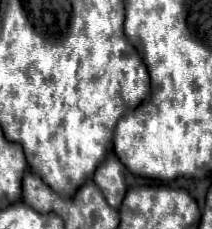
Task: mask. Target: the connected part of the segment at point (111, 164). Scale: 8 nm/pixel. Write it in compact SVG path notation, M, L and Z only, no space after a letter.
M110 155L104 163L98 165L96 173L94 173L94 183L100 187L100 191L104 193L108 205L112 205L114 209L120 207L124 193L126 193L126 183L124 183L124 165L120 163L118 157Z

